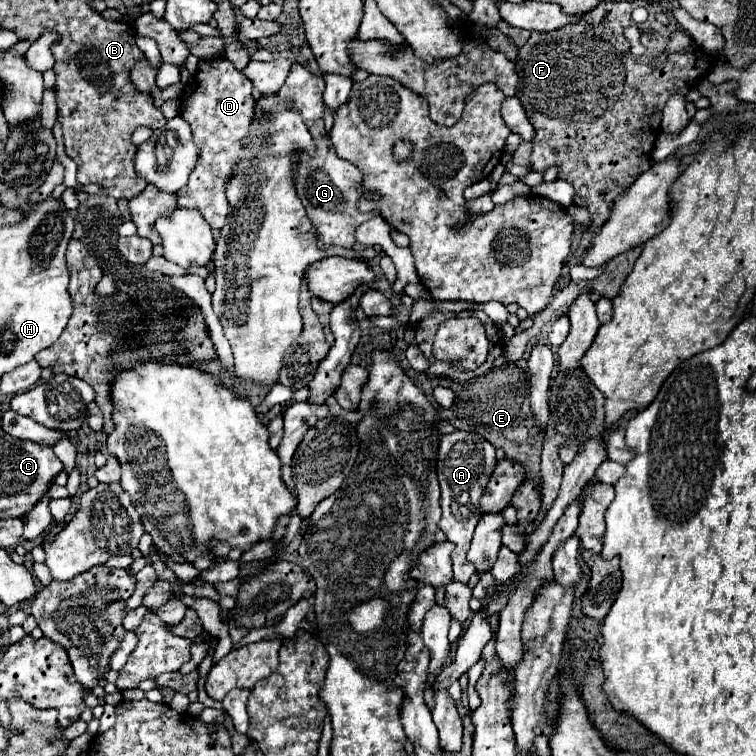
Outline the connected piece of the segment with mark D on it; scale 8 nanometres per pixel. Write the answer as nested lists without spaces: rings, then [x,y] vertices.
[[[228,58],[200,60],[200,70],[192,82],[196,86],[186,86],[180,98],[180,116],[190,124],[200,156],[186,188],[178,192],[178,206],[198,208],[212,228],[222,228],[226,224],[224,218],[228,216],[230,206],[226,200],[226,184],[234,176],[234,164],[244,158],[246,136],[254,116],[252,82],[238,72]]]

